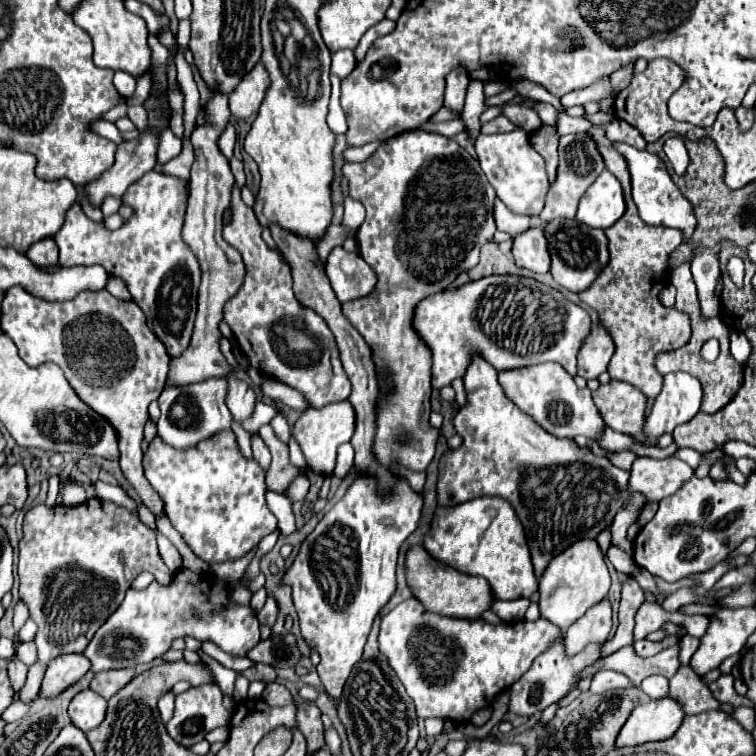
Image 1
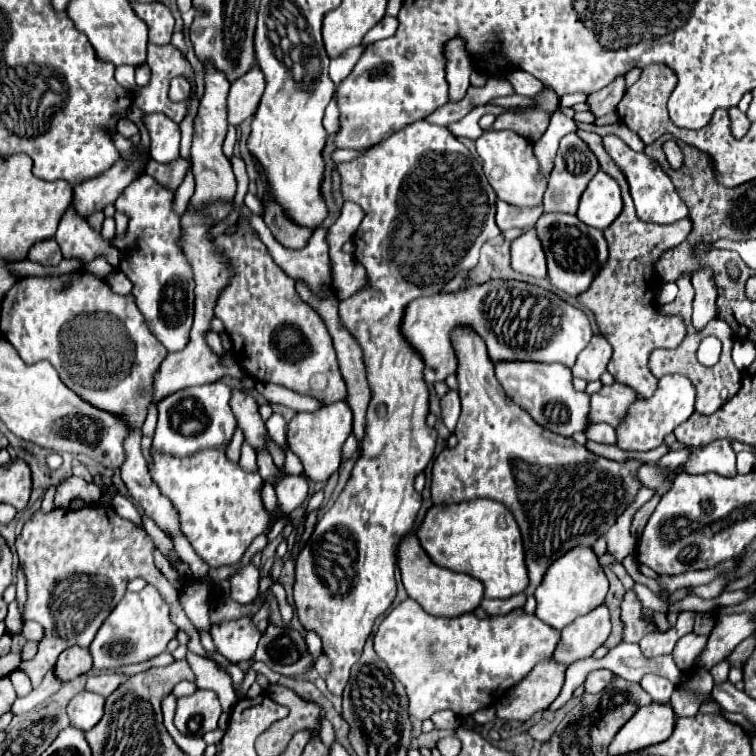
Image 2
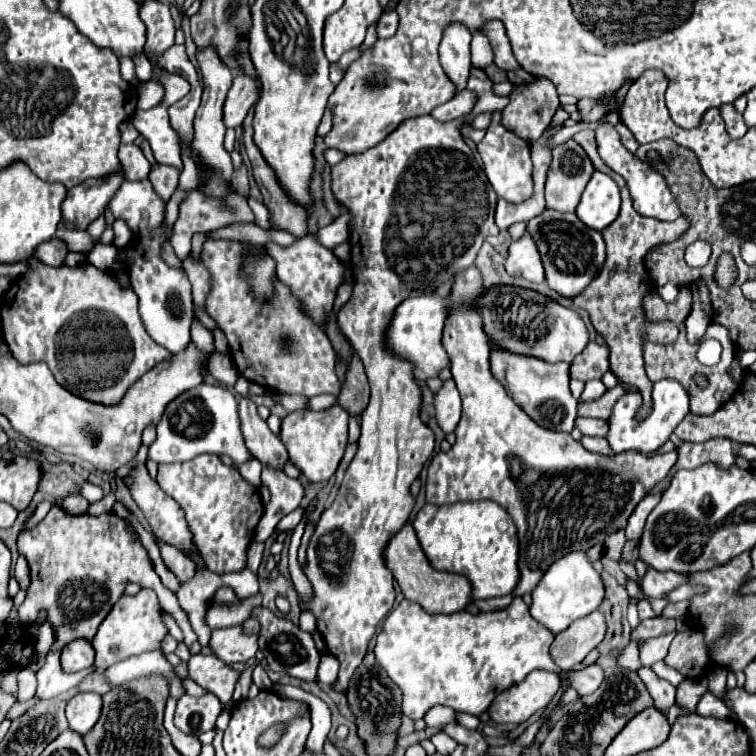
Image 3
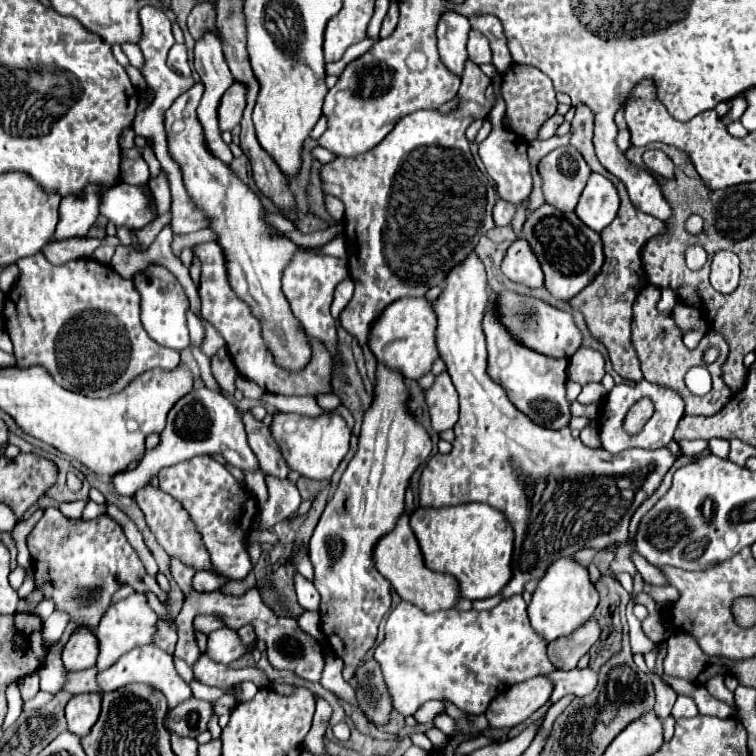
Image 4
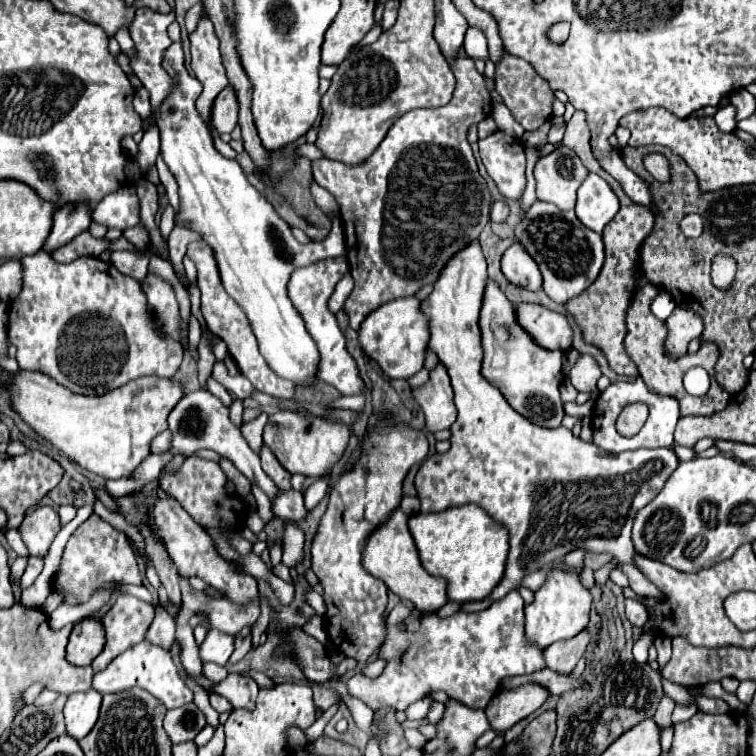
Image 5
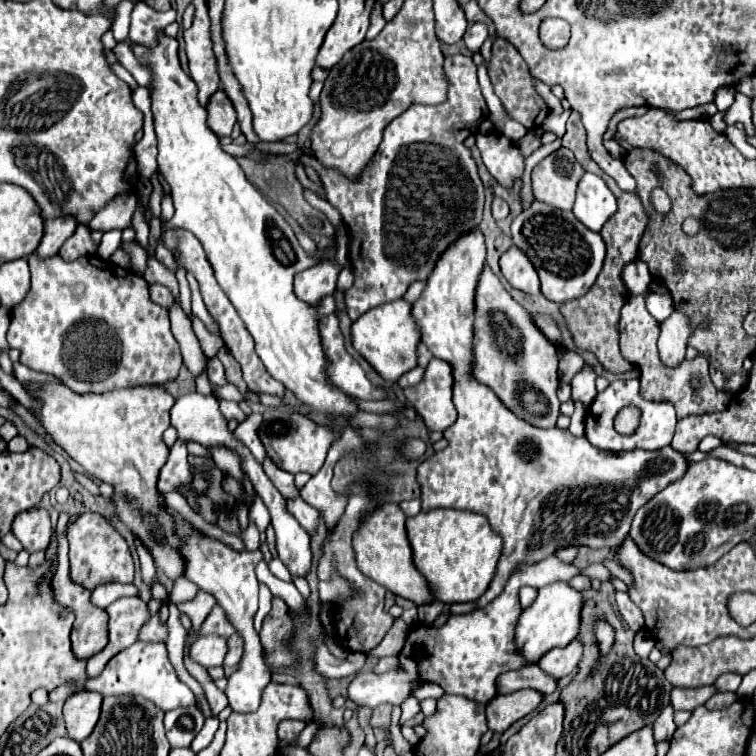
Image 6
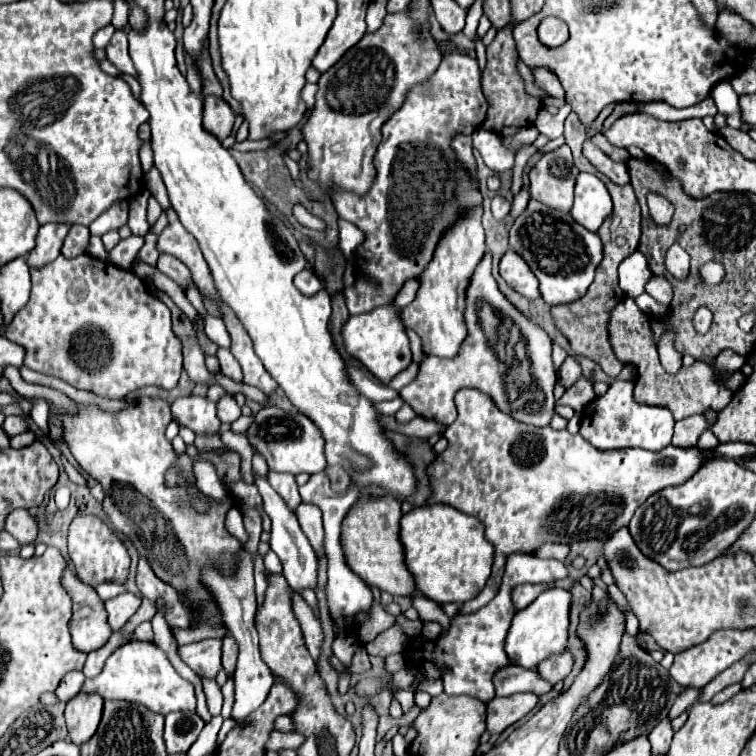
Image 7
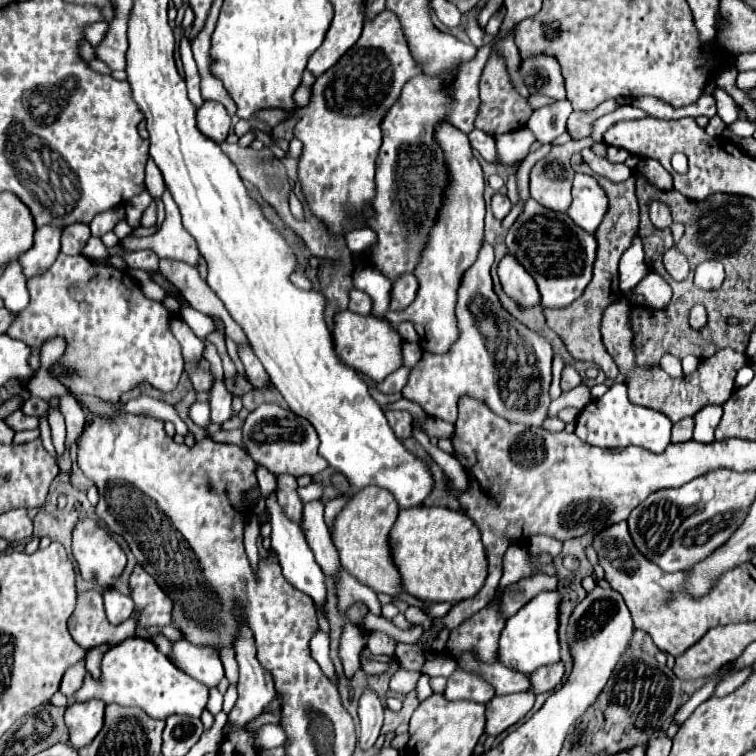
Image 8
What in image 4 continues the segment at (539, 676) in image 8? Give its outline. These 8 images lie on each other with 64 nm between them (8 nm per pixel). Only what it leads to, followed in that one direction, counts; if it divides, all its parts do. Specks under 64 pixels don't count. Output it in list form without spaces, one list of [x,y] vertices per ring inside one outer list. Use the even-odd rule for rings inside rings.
[[[594,618],[584,622],[578,630],[570,632],[568,636],[560,636],[548,644],[548,656],[550,662],[558,670],[572,670],[576,668],[578,660],[594,646],[594,642],[600,638],[600,626]]]

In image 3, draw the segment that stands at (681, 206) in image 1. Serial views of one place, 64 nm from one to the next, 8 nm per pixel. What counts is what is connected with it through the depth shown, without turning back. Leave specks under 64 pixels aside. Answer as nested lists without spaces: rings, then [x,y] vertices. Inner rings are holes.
[[[606,124],[606,126],[598,128],[598,130],[596,130],[596,140],[598,140],[598,150],[600,150],[600,156],[604,158],[604,162],[606,162],[614,172],[618,172],[618,174],[626,180],[626,184],[628,184],[628,188],[630,188],[630,196],[632,196],[632,200],[634,200],[634,208],[636,208],[638,214],[642,214],[642,216],[646,216],[646,218],[666,220],[666,222],[676,220],[676,218],[682,216],[682,212],[680,212],[680,208],[678,208],[678,204],[676,204],[676,198],[672,196],[672,192],[670,192],[668,184],[664,182],[662,174],[660,174],[658,170],[654,170],[648,162],[644,162],[644,160],[636,158],[632,152],[628,152],[628,150],[622,146],[620,138],[614,136],[614,126]]]

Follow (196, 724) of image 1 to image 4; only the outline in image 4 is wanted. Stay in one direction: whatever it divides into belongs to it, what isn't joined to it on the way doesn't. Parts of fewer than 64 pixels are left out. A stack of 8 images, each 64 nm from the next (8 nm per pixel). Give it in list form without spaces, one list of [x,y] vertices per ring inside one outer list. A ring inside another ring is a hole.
[[[190,698],[186,700],[186,704],[178,704],[170,710],[170,728],[180,736],[196,738],[200,732],[206,730],[212,714],[212,702]]]

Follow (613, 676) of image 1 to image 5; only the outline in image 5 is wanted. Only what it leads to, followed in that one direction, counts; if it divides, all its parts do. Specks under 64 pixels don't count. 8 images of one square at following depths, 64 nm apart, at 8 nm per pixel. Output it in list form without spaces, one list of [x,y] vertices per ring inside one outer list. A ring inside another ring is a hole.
[[[544,668],[540,672],[534,672],[530,676],[508,678],[508,680],[504,680],[504,686],[506,688],[514,688],[514,686],[520,686],[524,682],[540,682],[554,696],[562,696],[564,692],[572,692],[572,690],[578,690],[578,688],[586,688],[586,680],[582,676],[576,676],[574,678],[570,674],[558,674],[558,672],[552,672],[548,668]]]

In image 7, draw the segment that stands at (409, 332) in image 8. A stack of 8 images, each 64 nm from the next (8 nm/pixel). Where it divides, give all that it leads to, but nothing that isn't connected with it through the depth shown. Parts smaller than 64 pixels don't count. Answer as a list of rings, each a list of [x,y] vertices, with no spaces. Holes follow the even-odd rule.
[[[406,328],[406,333],[410,338],[410,348],[413,355],[413,361],[417,364],[421,364],[421,362],[427,356],[423,351],[422,341],[412,329]]]

